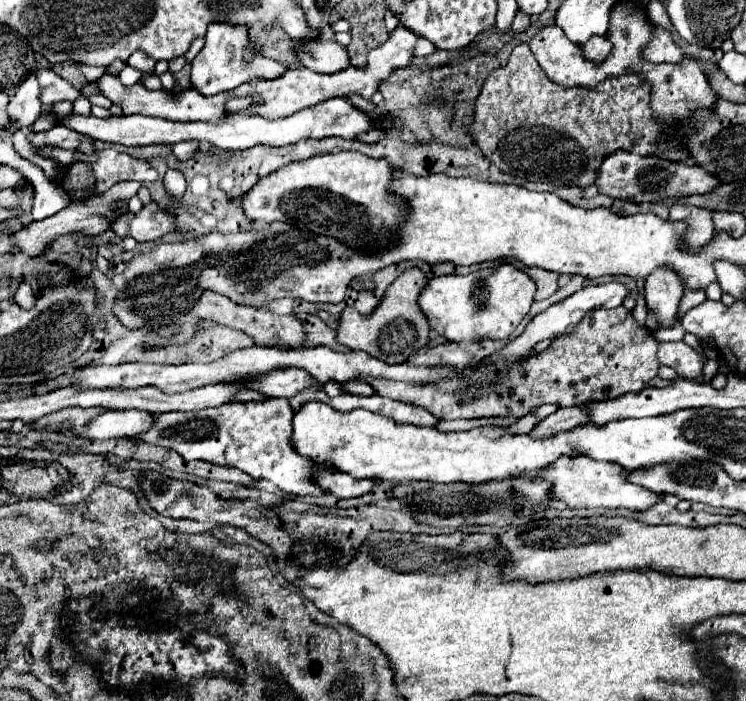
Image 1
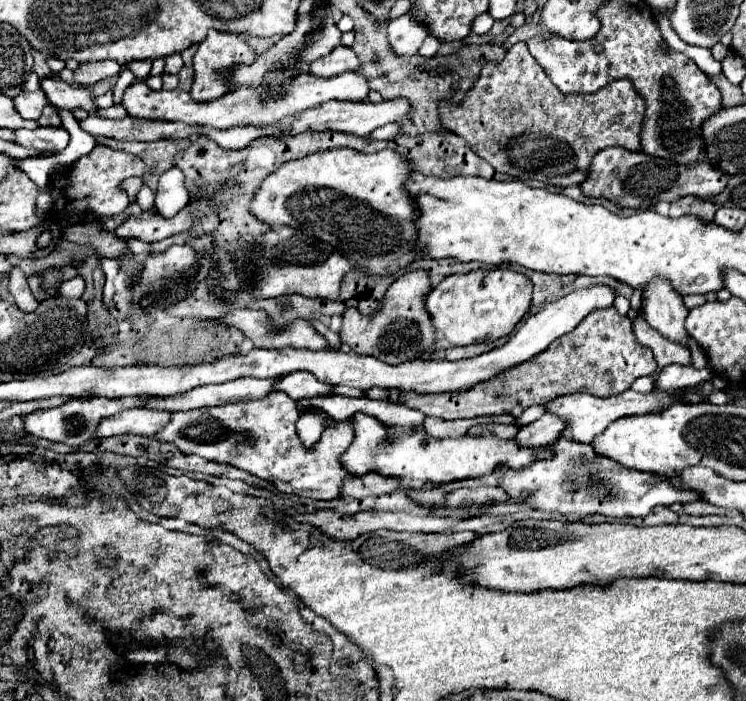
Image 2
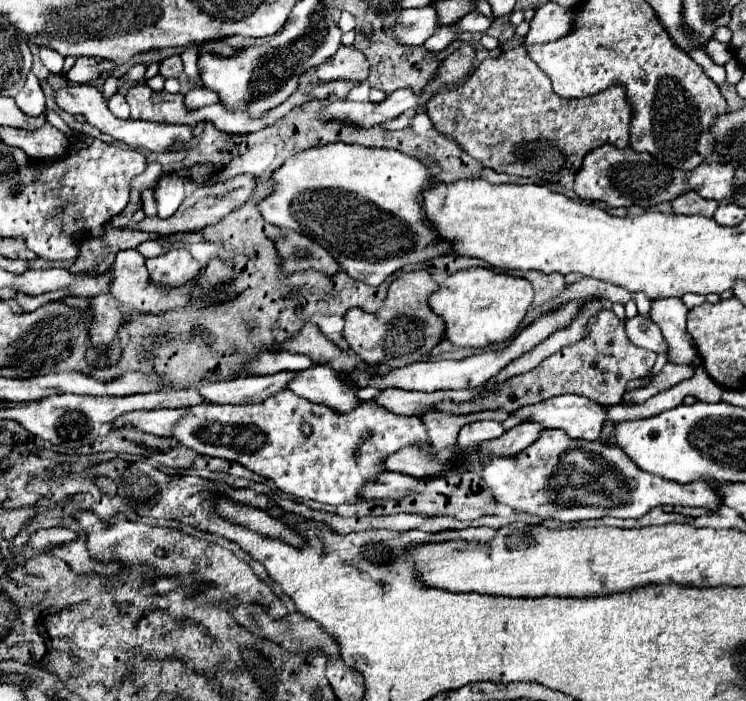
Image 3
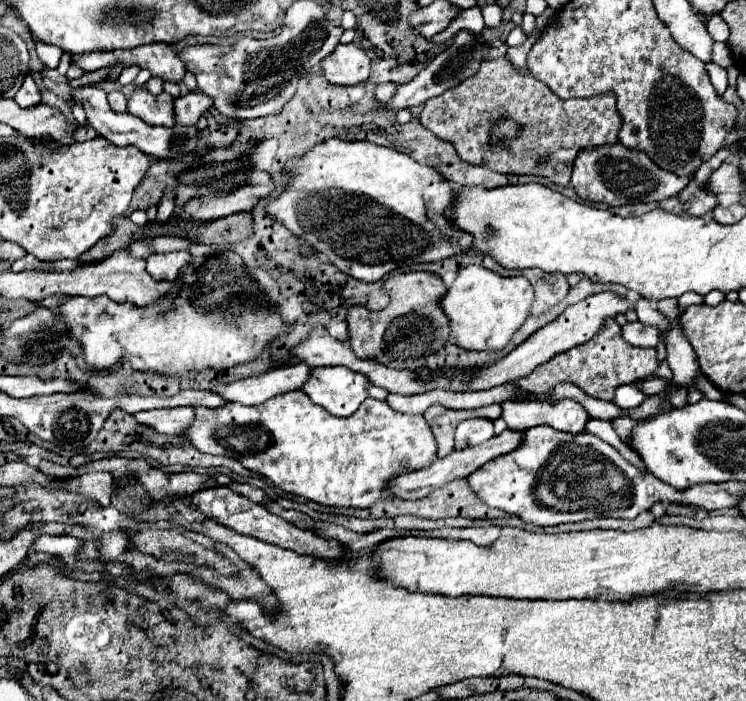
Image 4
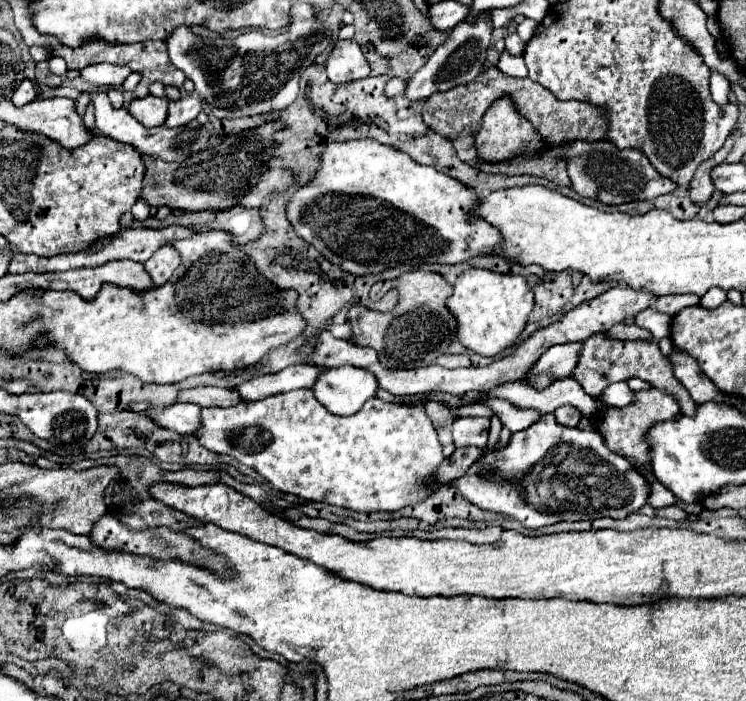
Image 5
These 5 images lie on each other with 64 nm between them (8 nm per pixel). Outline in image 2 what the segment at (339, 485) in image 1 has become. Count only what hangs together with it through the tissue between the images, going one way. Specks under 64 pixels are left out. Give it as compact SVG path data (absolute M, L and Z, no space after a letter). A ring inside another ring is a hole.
M368 474L368 476L362 476L362 478L348 478L342 488L340 488L340 496L346 498L366 498L370 494L378 496L378 494L388 494L392 492L396 486L398 486L400 478L384 478L384 476L378 476L378 474Z

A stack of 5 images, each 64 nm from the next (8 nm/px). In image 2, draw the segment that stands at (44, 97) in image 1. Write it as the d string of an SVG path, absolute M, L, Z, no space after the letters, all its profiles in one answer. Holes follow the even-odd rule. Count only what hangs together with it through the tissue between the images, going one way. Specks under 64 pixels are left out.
M42 76L40 86L46 94L48 104L52 104L52 106L60 106L60 108L68 108L68 110L74 110L80 106L80 108L88 110L90 116L98 114L94 96L80 86L70 86L62 80L52 80L52 76Z

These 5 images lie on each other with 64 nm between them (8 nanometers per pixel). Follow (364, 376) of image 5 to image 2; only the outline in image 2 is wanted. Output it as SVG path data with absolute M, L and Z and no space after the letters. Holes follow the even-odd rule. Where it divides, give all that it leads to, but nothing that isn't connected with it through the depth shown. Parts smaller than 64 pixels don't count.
M290 372L278 376L272 390L284 392L294 400L312 398L312 396L334 396L334 386L320 384L314 376L308 376L308 372Z

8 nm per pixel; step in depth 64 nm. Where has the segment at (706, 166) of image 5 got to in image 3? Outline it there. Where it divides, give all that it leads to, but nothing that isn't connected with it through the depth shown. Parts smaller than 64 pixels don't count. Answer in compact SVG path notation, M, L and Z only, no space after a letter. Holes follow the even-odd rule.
M686 192L684 196L672 200L670 206L672 206L672 214L704 214L710 218L716 212L718 202L706 200L696 192Z

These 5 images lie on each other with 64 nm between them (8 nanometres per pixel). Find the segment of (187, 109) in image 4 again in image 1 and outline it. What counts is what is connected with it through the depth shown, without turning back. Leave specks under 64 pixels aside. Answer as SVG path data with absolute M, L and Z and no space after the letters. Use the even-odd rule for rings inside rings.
M210 22L208 24L208 32L206 32L206 44L204 48L198 52L198 56L192 60L192 84L194 88L202 94L202 96L216 96L222 92L230 92L234 88L238 88L244 82L250 82L252 76L262 74L266 78L280 78L284 76L290 66L272 58L262 58L256 56L256 60L252 64L246 66L246 62L242 60L244 48L248 46L248 28L242 24L226 24L226 22Z

